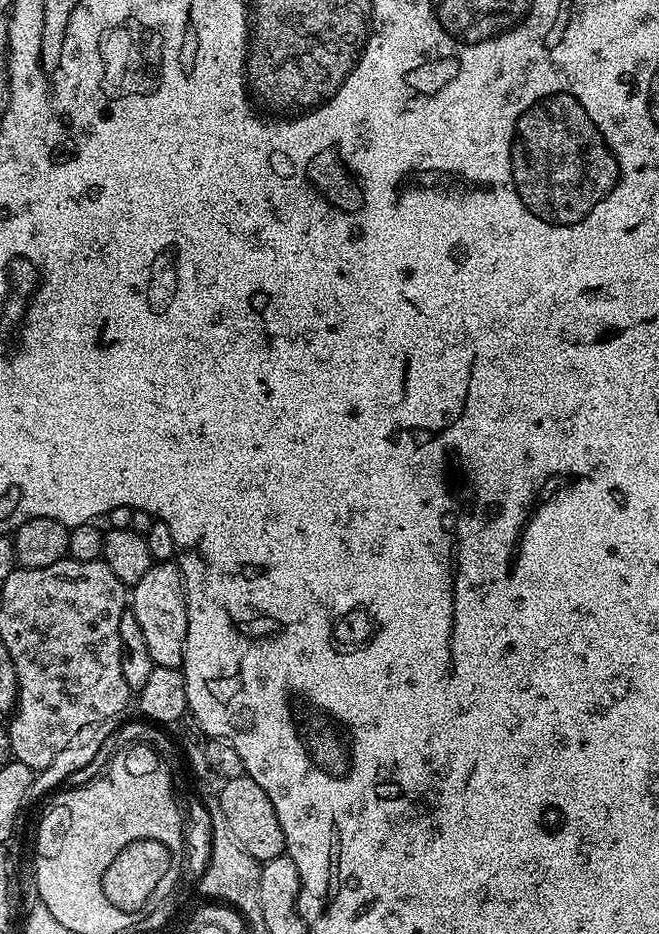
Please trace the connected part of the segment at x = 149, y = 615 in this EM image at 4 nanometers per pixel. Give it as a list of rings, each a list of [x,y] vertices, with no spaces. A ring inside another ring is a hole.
[[[156,562],[142,577],[142,582],[131,585],[130,611],[138,618],[138,626],[150,646],[150,658],[158,668],[180,668],[184,662],[188,607],[184,597],[184,578],[175,562]]]

